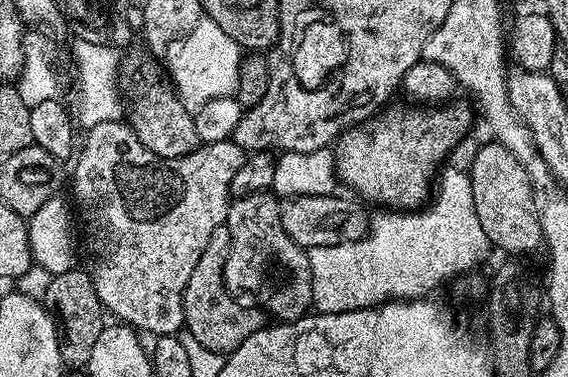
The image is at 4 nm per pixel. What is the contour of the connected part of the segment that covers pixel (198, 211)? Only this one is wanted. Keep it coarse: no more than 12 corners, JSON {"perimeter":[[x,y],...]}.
{"perimeter":[[87,128],[70,187],[109,316],[184,327],[246,152]]}

